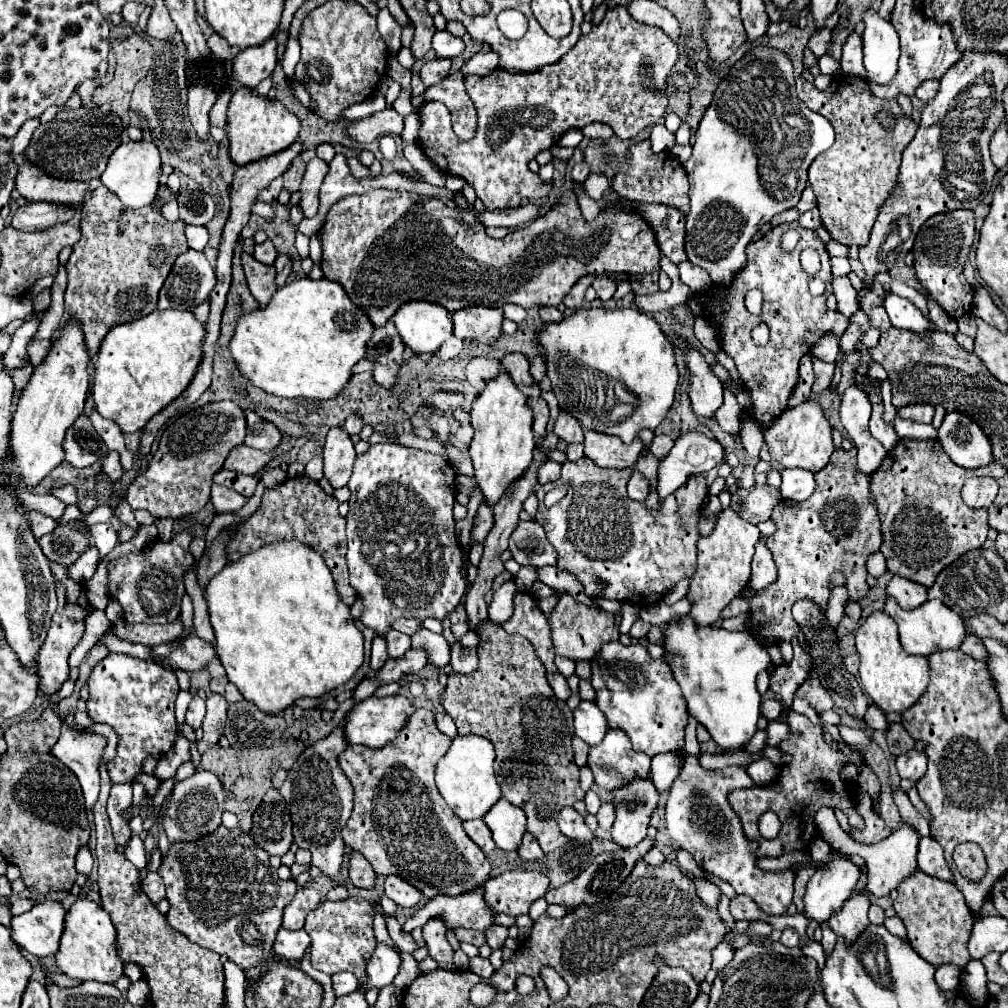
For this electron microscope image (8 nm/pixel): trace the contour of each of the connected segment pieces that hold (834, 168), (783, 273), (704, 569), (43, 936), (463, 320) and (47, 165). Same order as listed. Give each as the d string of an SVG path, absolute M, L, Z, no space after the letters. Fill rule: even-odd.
M834 76L832 84L824 92L818 92L812 82L796 78L796 96L812 112L828 118L836 132L832 148L822 152L812 162L812 168L808 168L808 184L816 194L822 226L834 234L834 240L840 244L862 248L868 244L878 208L896 184L902 150L914 138L918 124L904 116L898 102L876 98L870 86L856 76ZM880 108L888 108L888 112L896 116L896 128L892 128L892 132L876 122L876 112Z
M798 222L780 224L780 226L772 228L770 232L766 232L758 242L752 242L746 252L748 252L748 264L744 270L738 272L738 276L732 280L732 284L726 286L728 296L716 298L712 294L704 294L702 310L718 328L722 348L736 362L736 368L740 372L744 388L752 396L754 404L752 404L752 408L748 408L750 418L762 430L766 430L786 410L788 398L798 382L800 358L804 354L808 354L810 348L816 344L816 340L820 336L824 336L826 332L832 332L836 338L840 338L846 332L850 320L834 310L828 310L828 306L826 306L826 298L832 294L830 256L814 230L802 228ZM788 228L794 228L800 232L800 242L792 254L786 254L780 250L780 238ZM804 248L814 248L820 254L822 270L818 272L818 276L826 282L824 296L812 296L808 290L808 282L812 276L808 272L804 272L804 268L800 266L800 258L798 258ZM752 288L758 288L764 294L762 312L758 316L750 314L744 306L744 296ZM762 322L770 330L770 340L764 346L756 344L750 336L752 328Z
M726 508L718 518L716 530L710 536L698 540L698 570L692 576L690 592L688 592L688 598L694 602L690 614L696 620L696 624L712 626L720 618L720 612L748 584L754 544L758 542L758 538L760 538L760 530L754 524L736 516L732 508Z
M40 902L32 910L14 916L10 936L16 946L36 958L46 958L58 952L58 942L64 932L66 910L60 902Z
M470 306L452 314L454 336L462 340L476 340L482 344L494 344L502 336L502 310Z
M82 106L78 110L62 110L52 122L40 124L24 154L30 162L42 166L42 170L56 178L88 182L102 176L110 154L122 140L124 128L120 126L120 118L116 114L104 114L100 108Z

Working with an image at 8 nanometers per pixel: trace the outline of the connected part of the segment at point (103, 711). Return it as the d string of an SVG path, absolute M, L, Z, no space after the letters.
M112 652L98 662L88 678L90 698L86 702L88 716L94 722L104 722L114 728L118 736L116 756L106 762L112 784L134 782L142 774L142 762L148 756L160 758L166 754L176 738L174 702L178 694L176 674L154 660L142 660L128 654Z

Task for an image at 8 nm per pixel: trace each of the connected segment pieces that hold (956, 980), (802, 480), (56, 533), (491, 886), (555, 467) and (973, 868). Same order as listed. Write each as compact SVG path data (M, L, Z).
M940 964L936 968L936 982L942 990L956 990L960 986L960 974L962 968L956 968L952 964Z
M784 468L782 470L782 486L778 488L784 500L806 500L816 488L814 474L804 472L802 468Z
M72 526L54 528L52 532L44 534L38 540L38 544L40 544L44 556L50 562L64 564L64 566L74 564L84 554L84 550L90 548L88 534L80 532L80 530L72 528Z
M504 872L484 884L484 900L496 914L528 914L530 904L546 894L548 882L548 876L542 872Z
M546 460L546 464L538 468L538 484L556 482L558 478L560 478L560 464L554 460Z
M960 844L956 848L956 866L964 878L982 880L986 874L986 860L982 848L976 844Z

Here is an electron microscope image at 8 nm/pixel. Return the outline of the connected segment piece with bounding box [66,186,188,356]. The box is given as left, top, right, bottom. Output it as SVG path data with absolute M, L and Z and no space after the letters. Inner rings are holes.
M100 186L94 192L90 192L88 200L84 202L84 208L80 210L80 240L76 246L72 246L70 260L66 264L68 270L68 288L66 288L66 310L72 318L76 318L82 324L86 346L90 356L98 354L102 338L108 334L112 326L132 322L138 318L148 316L152 310L156 310L158 304L158 292L178 258L178 254L188 250L186 236L184 236L184 222L168 222L162 218L160 210L154 210L152 206L144 208L124 208L114 192L108 192L108 188Z

